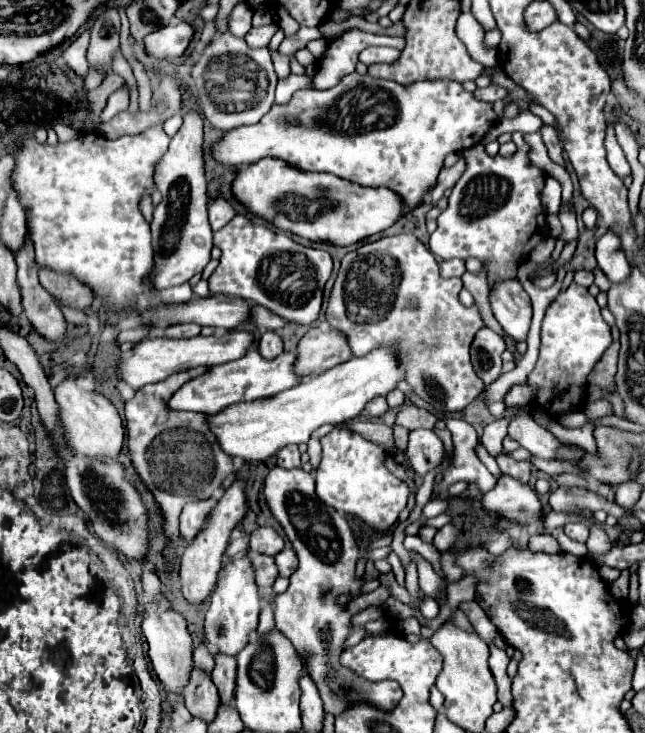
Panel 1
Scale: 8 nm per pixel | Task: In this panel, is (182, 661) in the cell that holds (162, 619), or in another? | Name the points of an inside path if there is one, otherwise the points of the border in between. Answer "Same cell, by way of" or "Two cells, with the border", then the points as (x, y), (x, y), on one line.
Same cell, by way of (181, 639)

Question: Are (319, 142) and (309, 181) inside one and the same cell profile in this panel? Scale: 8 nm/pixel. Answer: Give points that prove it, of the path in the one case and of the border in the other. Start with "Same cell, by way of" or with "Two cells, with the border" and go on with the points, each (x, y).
Two cells, with the border (259, 160), (267, 157), (281, 158), (290, 166), (295, 166), (300, 170), (330, 173), (344, 180), (360, 184), (360, 186), (365, 186)

